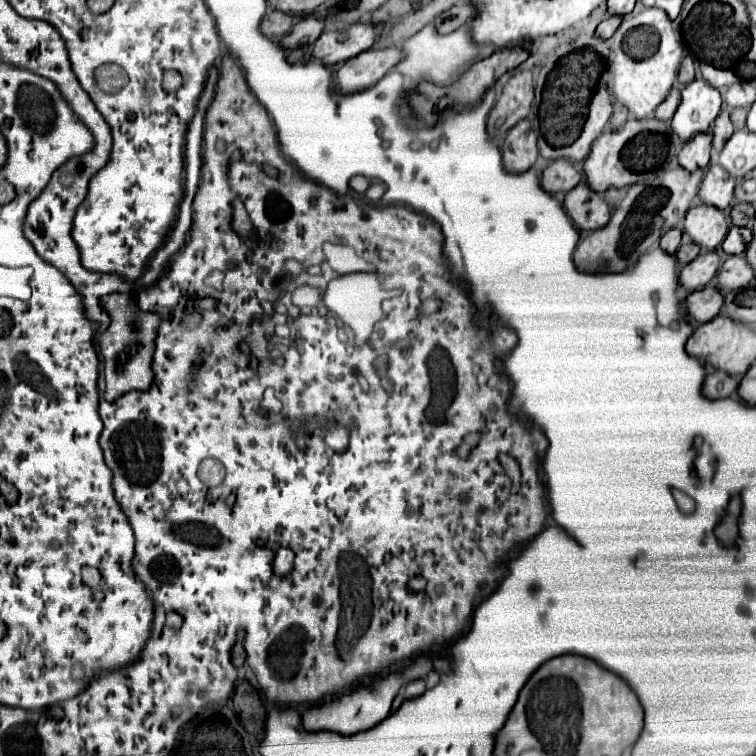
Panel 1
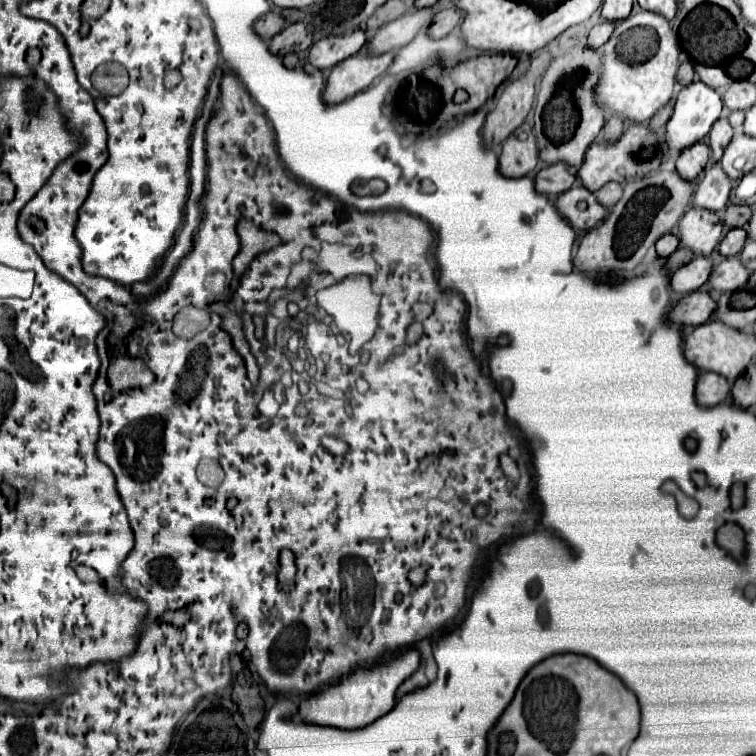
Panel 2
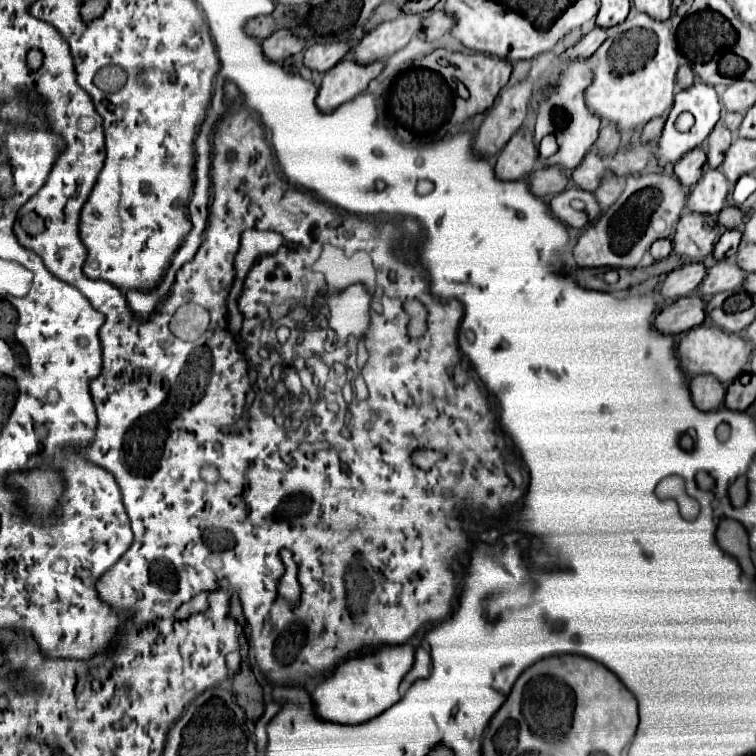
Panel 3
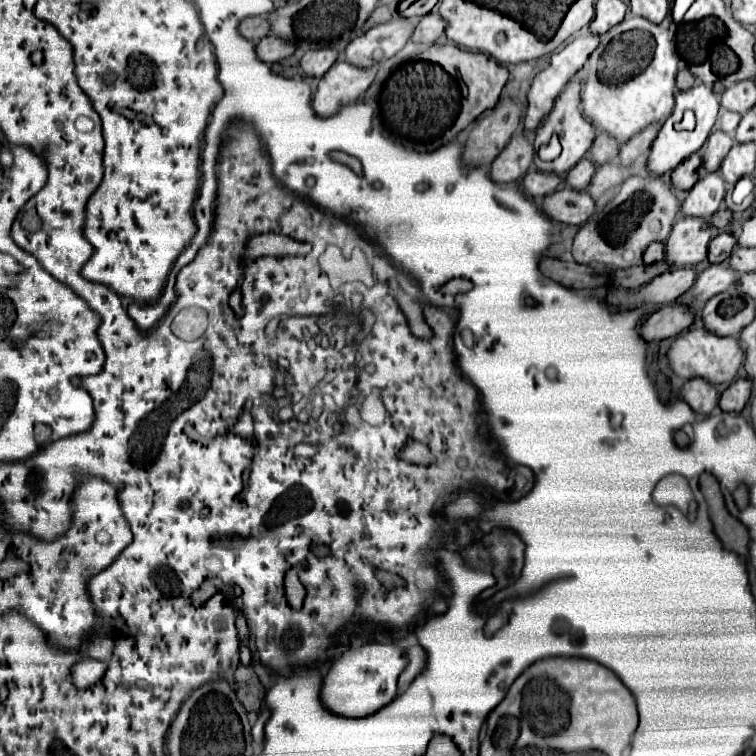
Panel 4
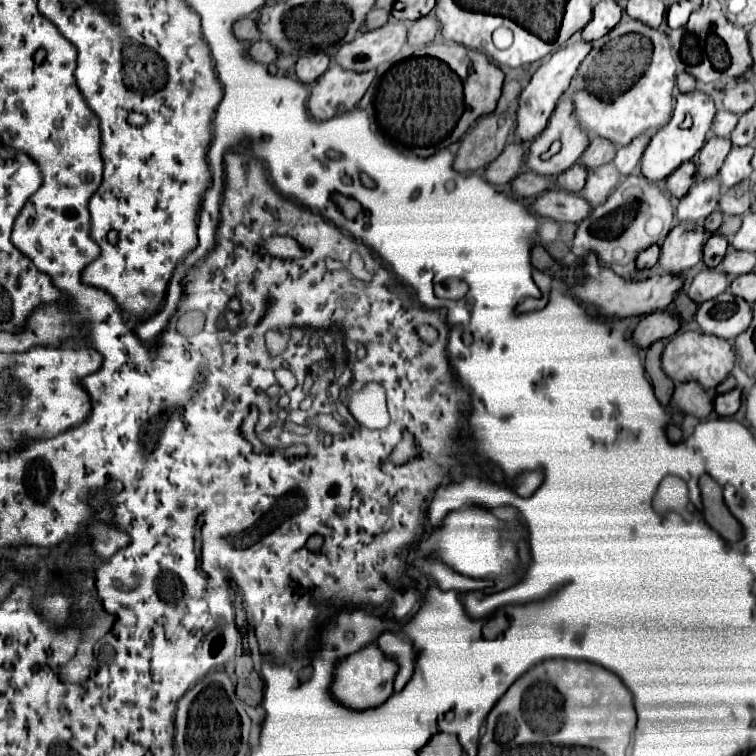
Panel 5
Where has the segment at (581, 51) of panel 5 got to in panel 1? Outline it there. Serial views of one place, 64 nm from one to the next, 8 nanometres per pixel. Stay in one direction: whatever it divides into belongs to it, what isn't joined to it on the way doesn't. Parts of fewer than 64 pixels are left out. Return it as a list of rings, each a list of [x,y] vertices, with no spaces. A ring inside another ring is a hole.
[[[610,16],[608,20],[604,20],[604,22],[598,26],[598,36],[600,36],[600,38],[610,38],[610,36],[616,32],[618,26],[620,26],[620,16]]]

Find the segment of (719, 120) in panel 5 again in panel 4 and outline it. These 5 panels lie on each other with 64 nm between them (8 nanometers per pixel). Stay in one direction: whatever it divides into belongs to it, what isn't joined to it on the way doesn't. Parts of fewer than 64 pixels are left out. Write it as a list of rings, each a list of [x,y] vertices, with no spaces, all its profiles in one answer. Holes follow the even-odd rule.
[[[724,112],[722,118],[720,118],[720,126],[724,132],[728,132],[730,136],[734,134],[736,126],[738,126],[738,120],[740,120],[740,114],[734,114],[734,112]]]

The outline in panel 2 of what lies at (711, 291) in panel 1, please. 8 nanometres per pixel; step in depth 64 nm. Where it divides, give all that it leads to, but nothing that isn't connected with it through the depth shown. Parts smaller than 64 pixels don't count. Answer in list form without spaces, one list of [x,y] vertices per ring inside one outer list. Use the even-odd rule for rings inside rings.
[[[696,290],[692,294],[686,294],[680,304],[676,304],[670,312],[670,320],[674,324],[684,326],[698,326],[708,322],[708,318],[716,310],[716,300],[706,290]]]

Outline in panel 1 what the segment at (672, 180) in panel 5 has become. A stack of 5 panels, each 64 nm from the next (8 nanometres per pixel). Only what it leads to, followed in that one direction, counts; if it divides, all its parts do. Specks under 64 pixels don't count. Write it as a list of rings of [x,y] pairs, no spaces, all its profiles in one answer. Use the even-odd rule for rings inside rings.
[[[708,132],[696,134],[692,140],[688,140],[680,154],[680,166],[684,166],[688,172],[694,172],[696,168],[706,168],[710,162],[710,144],[712,144],[712,136]]]

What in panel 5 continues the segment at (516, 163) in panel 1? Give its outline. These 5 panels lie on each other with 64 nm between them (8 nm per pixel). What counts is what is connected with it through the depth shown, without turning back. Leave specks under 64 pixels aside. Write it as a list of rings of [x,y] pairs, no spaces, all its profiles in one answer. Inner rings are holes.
[[[512,142],[504,148],[504,152],[484,170],[484,176],[488,182],[504,186],[508,182],[512,182],[512,178],[520,172],[520,168],[526,164],[526,154],[528,148],[524,142]],[[522,156],[524,156],[524,164],[522,164]]]

